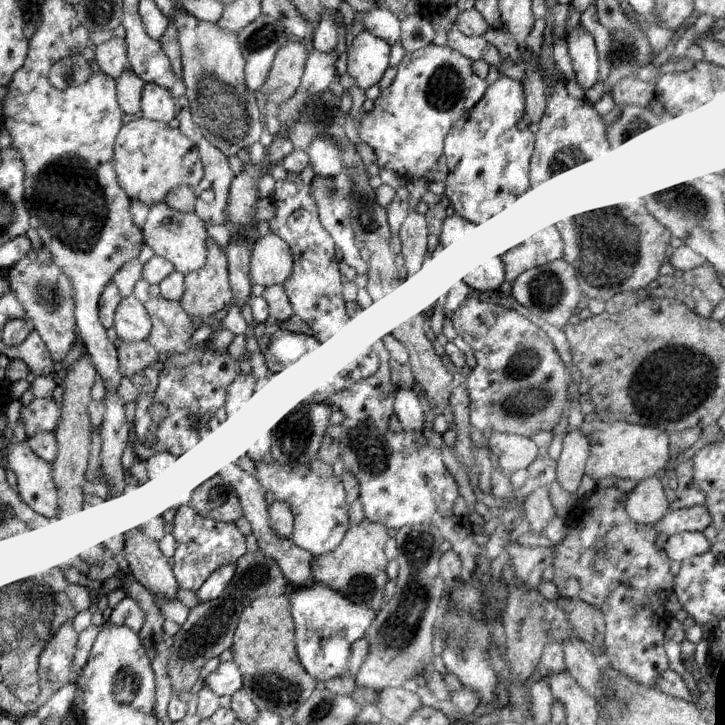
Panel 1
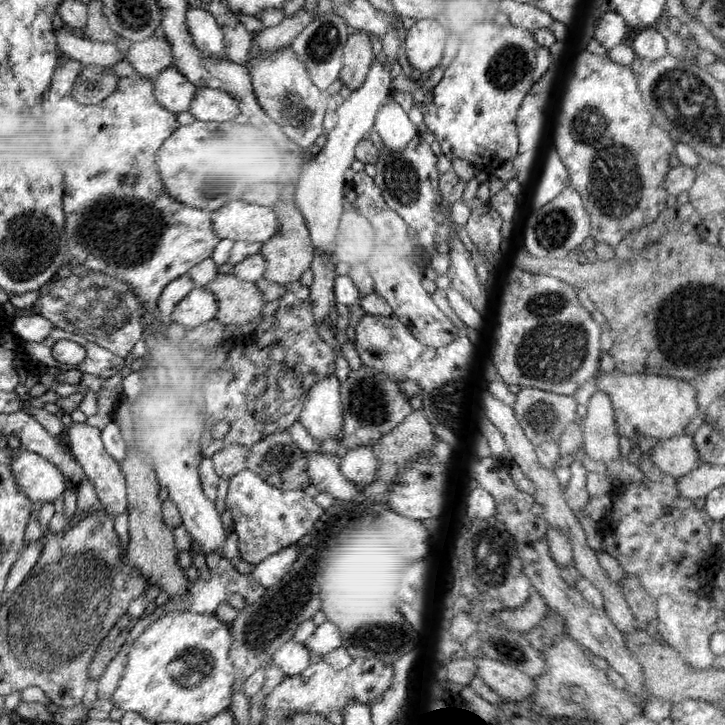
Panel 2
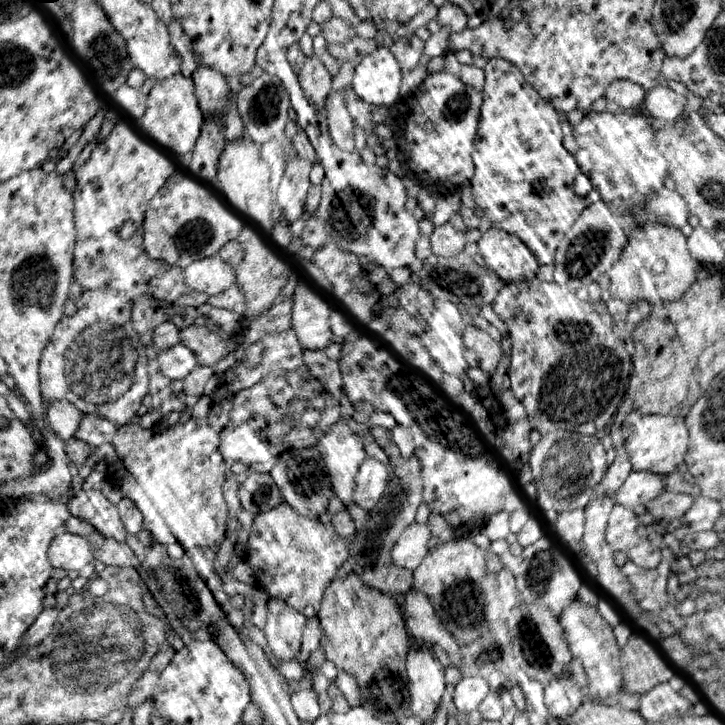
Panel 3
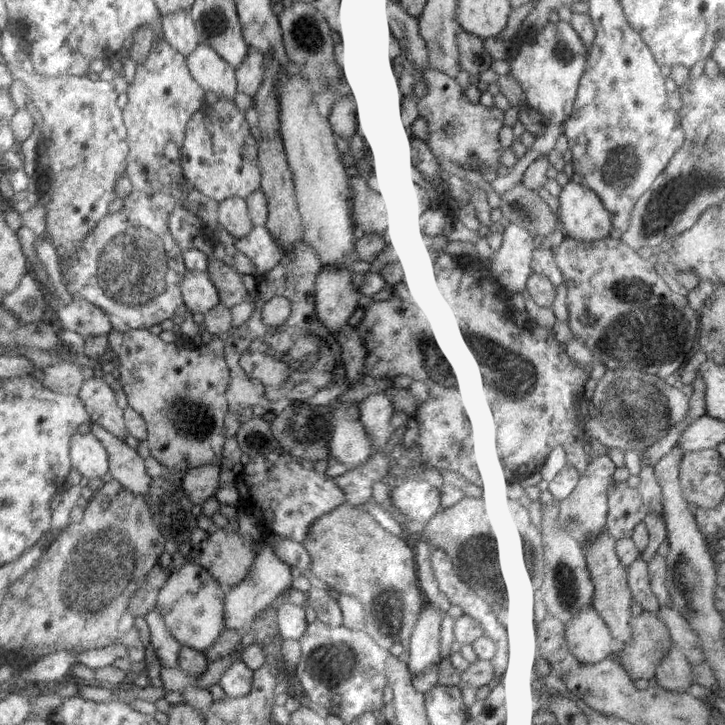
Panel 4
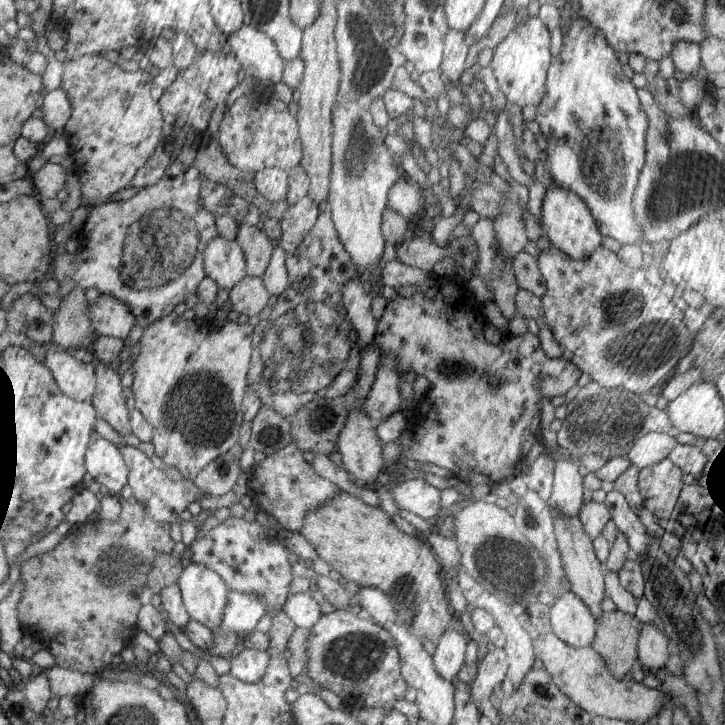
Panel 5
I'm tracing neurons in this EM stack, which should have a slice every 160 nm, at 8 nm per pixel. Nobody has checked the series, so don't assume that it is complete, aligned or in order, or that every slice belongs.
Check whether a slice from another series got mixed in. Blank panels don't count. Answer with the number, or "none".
none

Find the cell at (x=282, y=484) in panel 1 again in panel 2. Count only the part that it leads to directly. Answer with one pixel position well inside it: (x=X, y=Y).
(x=423, y=496)

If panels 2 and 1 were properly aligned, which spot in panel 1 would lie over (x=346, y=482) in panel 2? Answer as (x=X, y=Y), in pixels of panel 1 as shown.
(x=272, y=513)

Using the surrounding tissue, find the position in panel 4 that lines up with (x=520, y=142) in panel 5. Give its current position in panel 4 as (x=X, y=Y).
(x=548, y=143)

